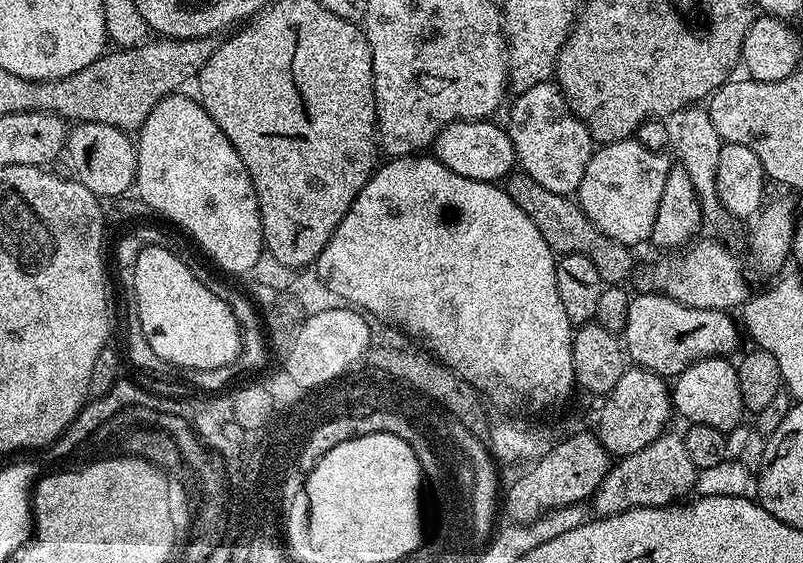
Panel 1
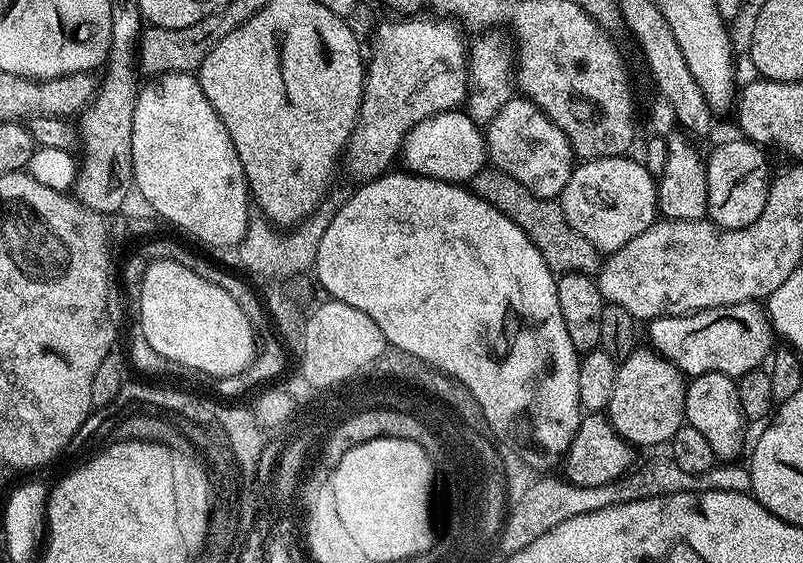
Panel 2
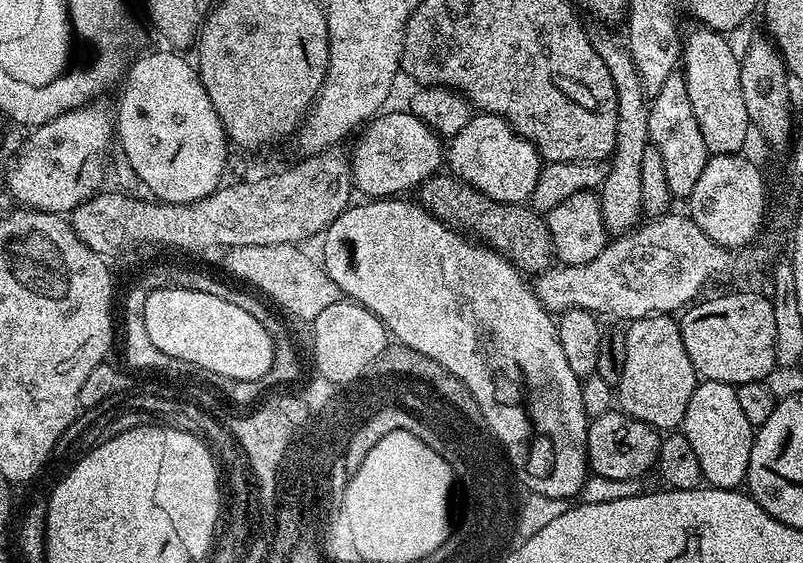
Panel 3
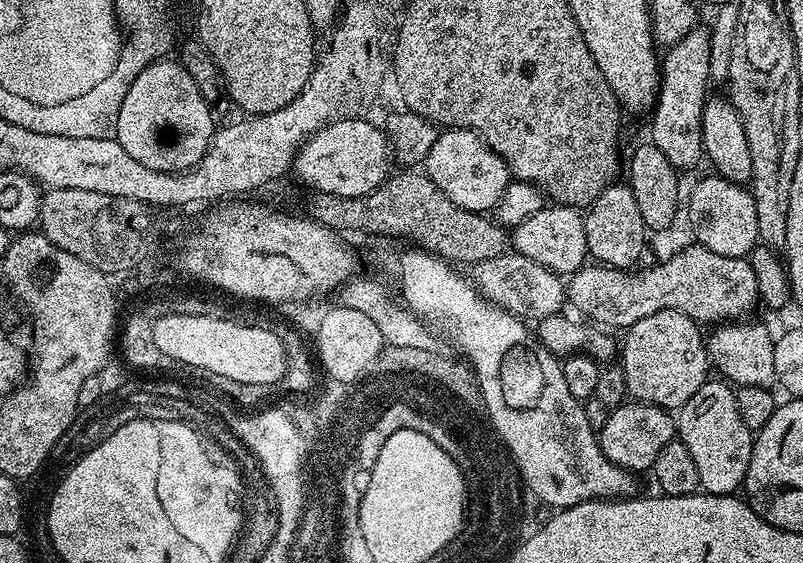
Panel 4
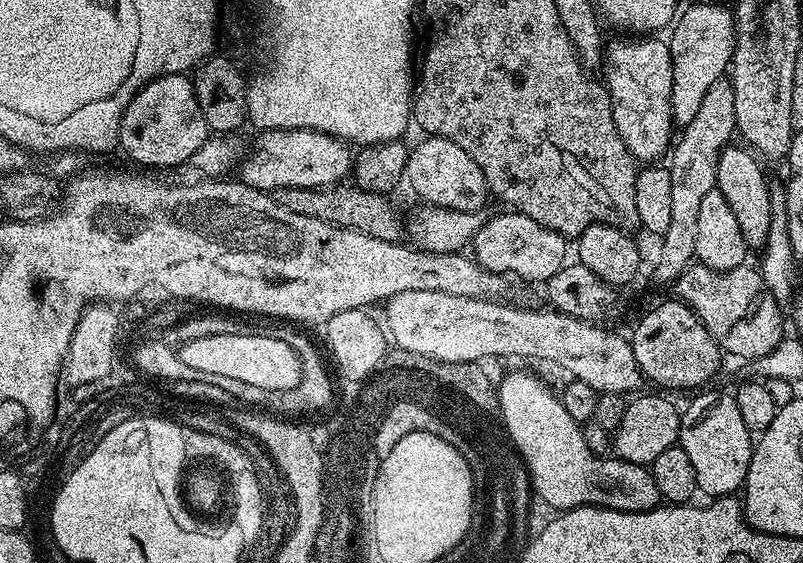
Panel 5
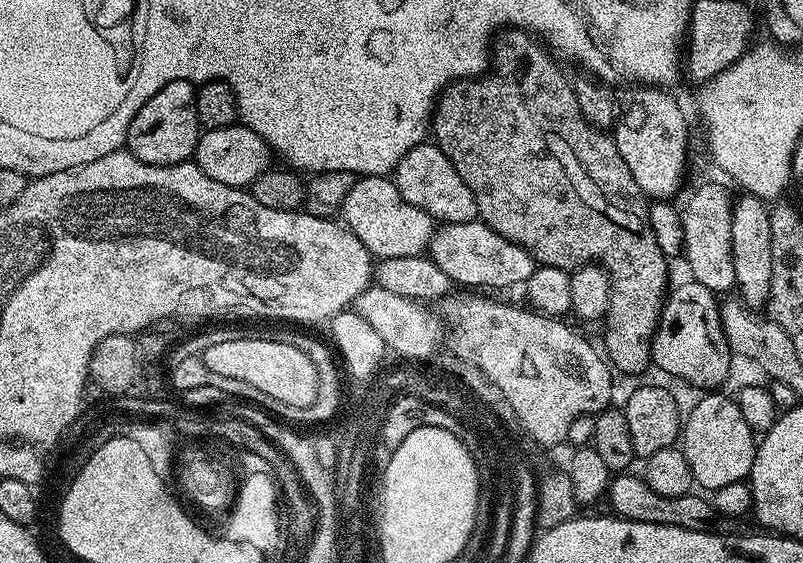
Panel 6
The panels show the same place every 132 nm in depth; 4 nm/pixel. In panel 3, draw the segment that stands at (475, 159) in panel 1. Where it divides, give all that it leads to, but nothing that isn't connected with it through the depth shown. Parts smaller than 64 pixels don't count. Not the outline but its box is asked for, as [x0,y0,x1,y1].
[350,110,446,198]

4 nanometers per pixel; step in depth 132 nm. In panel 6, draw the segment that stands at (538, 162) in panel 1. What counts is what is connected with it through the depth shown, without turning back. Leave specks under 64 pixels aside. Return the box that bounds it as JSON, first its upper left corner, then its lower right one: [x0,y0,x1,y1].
[394,142,477,224]

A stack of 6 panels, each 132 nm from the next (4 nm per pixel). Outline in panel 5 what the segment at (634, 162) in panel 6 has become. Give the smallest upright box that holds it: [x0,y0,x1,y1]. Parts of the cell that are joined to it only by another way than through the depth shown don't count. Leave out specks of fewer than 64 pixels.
[602,38,674,162]

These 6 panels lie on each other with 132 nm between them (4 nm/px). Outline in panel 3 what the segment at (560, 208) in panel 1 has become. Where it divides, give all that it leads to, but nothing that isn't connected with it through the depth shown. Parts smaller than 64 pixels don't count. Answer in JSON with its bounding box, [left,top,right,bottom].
[418,174,554,274]

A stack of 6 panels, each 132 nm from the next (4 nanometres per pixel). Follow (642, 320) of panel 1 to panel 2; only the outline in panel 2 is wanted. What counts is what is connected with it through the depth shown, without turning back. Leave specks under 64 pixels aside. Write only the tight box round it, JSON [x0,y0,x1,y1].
[647,300,774,378]

